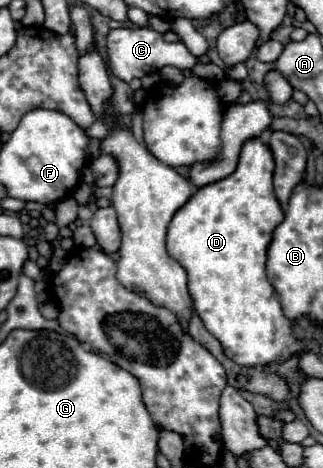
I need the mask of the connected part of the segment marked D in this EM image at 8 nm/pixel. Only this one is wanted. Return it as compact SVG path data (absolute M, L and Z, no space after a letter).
M252 138L248 140L244 146L242 146L242 152L240 152L240 162L238 162L238 168L234 174L230 174L228 178L224 180L218 180L214 184L208 184L208 186L202 186L198 188L198 192L174 214L170 226L168 226L168 236L166 236L166 250L168 254L182 264L182 268L188 272L188 290L190 290L190 296L194 300L194 310L196 314L202 318L204 326L210 330L210 334L214 334L220 344L224 346L224 352L230 360L234 360L236 364L242 364L242 366L264 366L264 364L270 364L270 362L276 362L276 360L286 360L288 356L292 356L296 350L298 350L298 342L296 338L292 336L292 322L282 314L282 308L280 308L280 300L278 300L278 294L274 292L272 284L268 282L266 278L266 252L268 252L268 246L272 242L272 230L276 230L276 226L284 220L284 212L282 212L282 206L280 202L276 200L274 196L274 190L272 190L272 170L276 168L276 162L272 162L272 150L268 150L268 144L264 144L262 140L258 138Z

